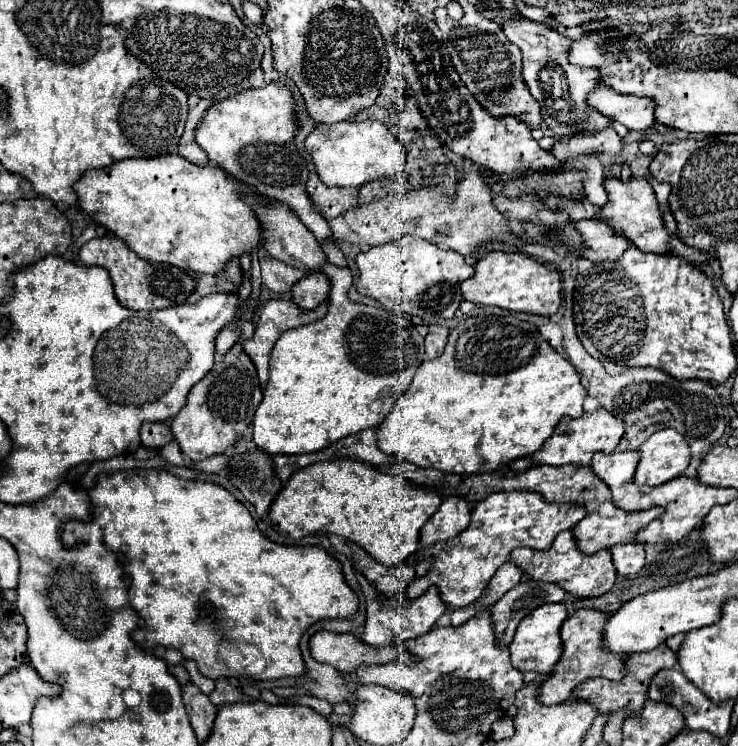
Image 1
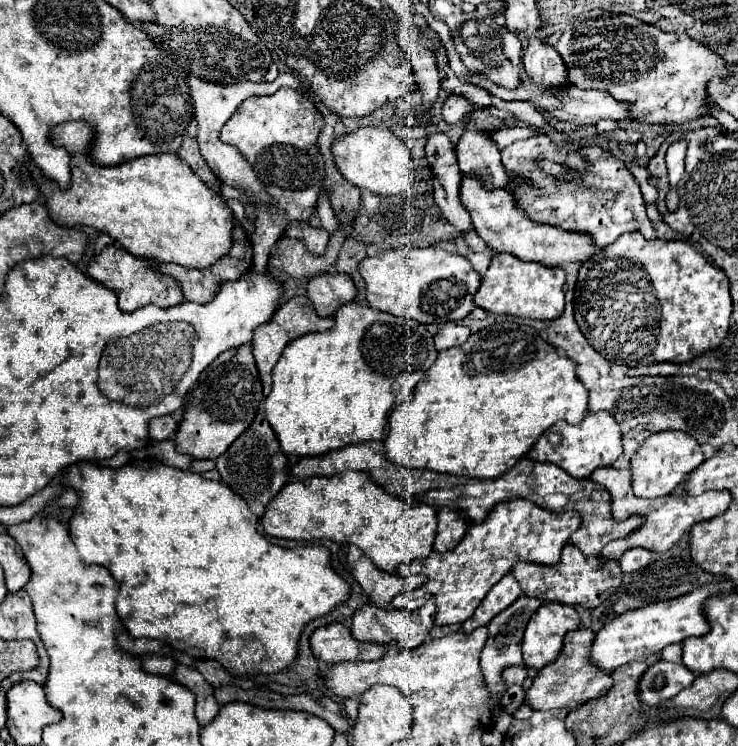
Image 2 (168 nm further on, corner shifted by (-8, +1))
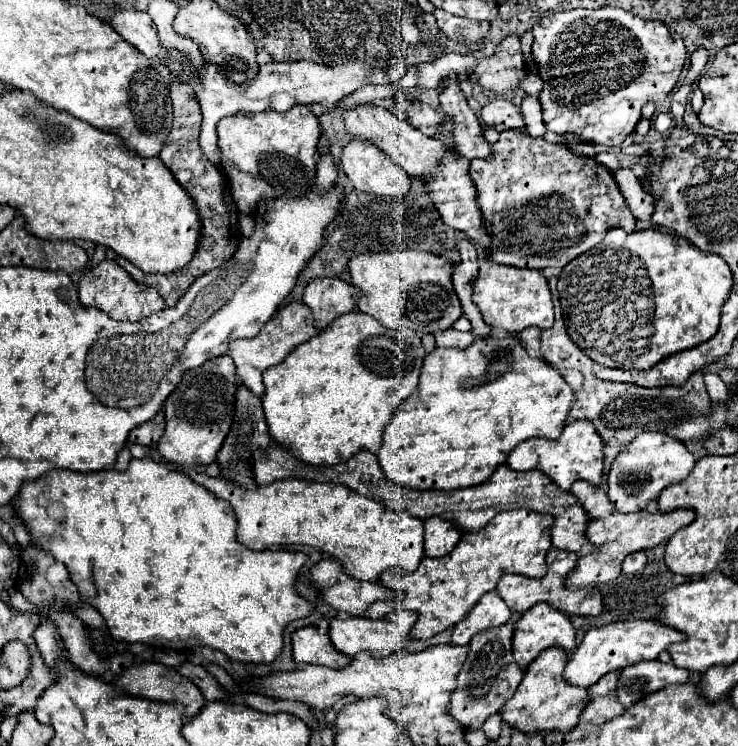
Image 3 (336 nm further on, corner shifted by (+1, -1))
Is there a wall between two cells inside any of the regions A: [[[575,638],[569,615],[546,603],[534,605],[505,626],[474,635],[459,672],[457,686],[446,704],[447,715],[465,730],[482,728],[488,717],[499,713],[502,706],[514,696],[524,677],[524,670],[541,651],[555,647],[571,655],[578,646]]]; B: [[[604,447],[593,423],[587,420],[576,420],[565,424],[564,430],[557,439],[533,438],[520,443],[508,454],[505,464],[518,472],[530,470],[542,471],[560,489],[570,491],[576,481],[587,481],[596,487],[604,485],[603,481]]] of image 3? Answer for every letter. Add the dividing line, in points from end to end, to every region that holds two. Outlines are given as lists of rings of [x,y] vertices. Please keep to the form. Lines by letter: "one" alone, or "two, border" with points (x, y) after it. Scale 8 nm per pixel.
A: two, border (514, 621), (511, 634), (511, 652), (513, 660), (523, 670)
B: one

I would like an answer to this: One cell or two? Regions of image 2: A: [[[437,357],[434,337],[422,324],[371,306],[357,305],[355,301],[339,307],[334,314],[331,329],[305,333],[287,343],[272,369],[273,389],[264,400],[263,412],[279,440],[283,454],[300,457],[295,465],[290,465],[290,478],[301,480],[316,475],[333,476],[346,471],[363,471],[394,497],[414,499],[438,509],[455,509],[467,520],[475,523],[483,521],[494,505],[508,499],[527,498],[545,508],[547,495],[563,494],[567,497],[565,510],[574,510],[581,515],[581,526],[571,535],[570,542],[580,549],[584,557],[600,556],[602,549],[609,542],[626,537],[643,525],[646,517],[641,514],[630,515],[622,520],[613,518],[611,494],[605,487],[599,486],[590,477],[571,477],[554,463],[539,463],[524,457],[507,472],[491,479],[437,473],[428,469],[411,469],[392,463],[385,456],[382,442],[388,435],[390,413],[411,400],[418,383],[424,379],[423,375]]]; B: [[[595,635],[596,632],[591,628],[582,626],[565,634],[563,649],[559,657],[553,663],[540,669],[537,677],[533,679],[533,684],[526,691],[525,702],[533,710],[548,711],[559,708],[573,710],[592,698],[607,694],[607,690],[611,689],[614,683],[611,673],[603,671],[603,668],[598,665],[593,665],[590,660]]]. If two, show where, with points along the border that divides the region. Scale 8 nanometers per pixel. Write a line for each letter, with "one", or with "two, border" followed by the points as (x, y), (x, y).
A: two, border (381, 441), (374, 439), (356, 442), (329, 452), (300, 458)
B: one

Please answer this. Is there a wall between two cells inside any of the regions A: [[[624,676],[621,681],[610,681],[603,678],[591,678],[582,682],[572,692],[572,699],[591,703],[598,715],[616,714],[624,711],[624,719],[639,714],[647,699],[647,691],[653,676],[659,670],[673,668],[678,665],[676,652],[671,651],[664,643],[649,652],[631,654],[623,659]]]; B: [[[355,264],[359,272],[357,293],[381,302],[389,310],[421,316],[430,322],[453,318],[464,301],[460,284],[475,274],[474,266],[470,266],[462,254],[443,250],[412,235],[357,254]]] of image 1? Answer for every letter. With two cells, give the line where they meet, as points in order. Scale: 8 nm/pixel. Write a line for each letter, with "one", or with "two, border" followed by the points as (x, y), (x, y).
A: one
B: one

